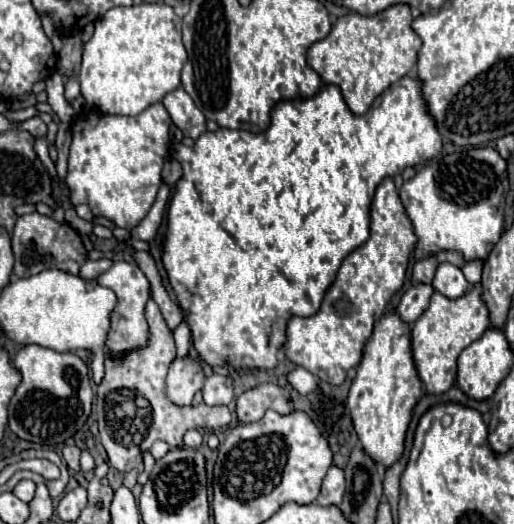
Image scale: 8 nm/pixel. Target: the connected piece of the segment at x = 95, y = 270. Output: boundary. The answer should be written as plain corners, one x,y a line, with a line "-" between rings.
99,258
99,260
87,260
87,262
85,262
85,266
81,266
79,274
81,274
83,278
87,278
87,280
93,280
93,278
101,276
103,272
107,272
107,270
111,268
111,264
113,264
113,260
109,260
109,258

